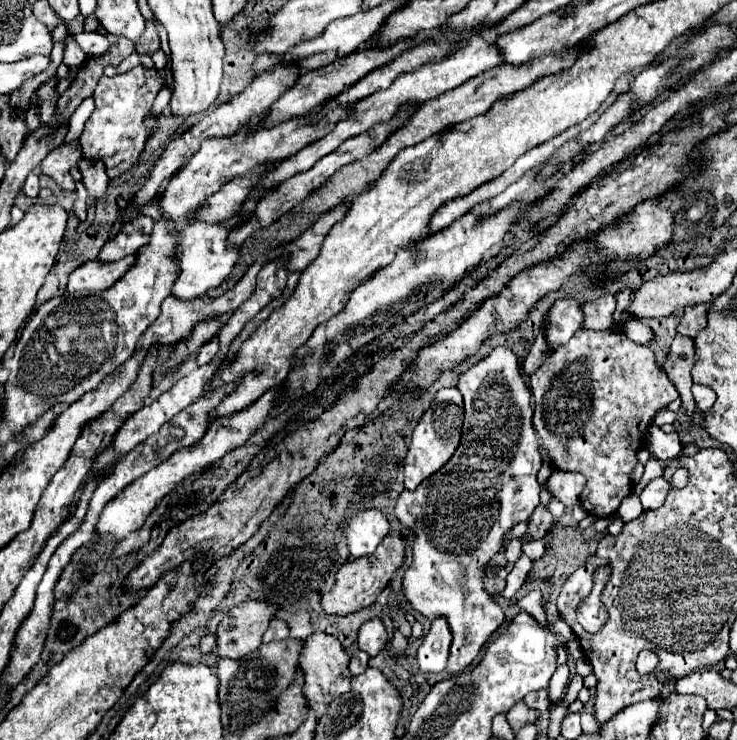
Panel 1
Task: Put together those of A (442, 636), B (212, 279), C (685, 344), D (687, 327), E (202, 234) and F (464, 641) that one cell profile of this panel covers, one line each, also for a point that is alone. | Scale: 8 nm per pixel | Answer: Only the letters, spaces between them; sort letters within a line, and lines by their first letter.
A
B E
C
D
F

